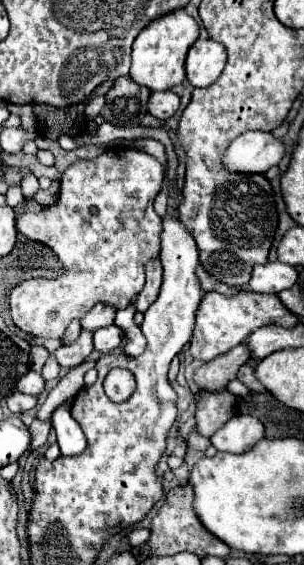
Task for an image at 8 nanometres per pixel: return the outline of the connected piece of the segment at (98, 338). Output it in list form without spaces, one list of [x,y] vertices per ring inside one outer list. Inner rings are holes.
[[[117,325],[99,329],[93,335],[93,343],[95,343],[95,349],[99,353],[111,353],[111,351],[115,351],[121,341],[123,341],[123,333],[121,333],[121,329],[117,329]]]

